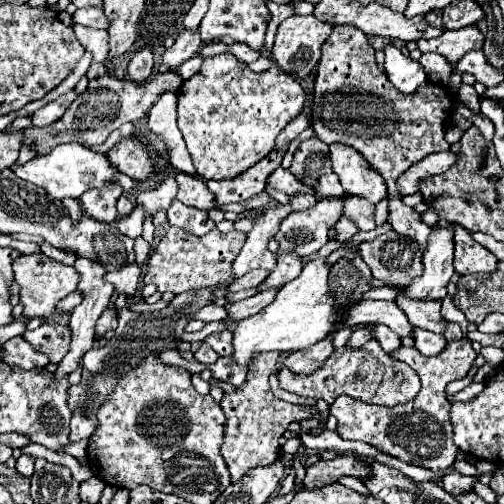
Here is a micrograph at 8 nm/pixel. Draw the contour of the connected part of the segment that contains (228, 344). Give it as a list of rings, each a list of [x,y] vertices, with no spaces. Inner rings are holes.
[[[220,331],[220,333],[212,333],[210,337],[204,339],[218,355],[232,355],[232,331]]]

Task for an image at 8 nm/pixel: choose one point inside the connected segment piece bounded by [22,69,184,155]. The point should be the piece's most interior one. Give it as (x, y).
(107, 103)

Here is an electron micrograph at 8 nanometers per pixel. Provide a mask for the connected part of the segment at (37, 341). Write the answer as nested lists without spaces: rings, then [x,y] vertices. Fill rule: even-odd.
[[[40,325],[34,331],[26,331],[22,337],[34,347],[34,351],[48,355],[50,363],[58,363],[68,353],[70,333],[58,325]]]

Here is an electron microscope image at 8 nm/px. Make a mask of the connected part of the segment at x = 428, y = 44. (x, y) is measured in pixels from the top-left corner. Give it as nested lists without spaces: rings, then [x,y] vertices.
[[[464,27],[458,31],[444,31],[436,39],[420,39],[418,49],[422,53],[440,53],[444,55],[452,67],[472,49],[482,49],[484,35],[478,27]]]

